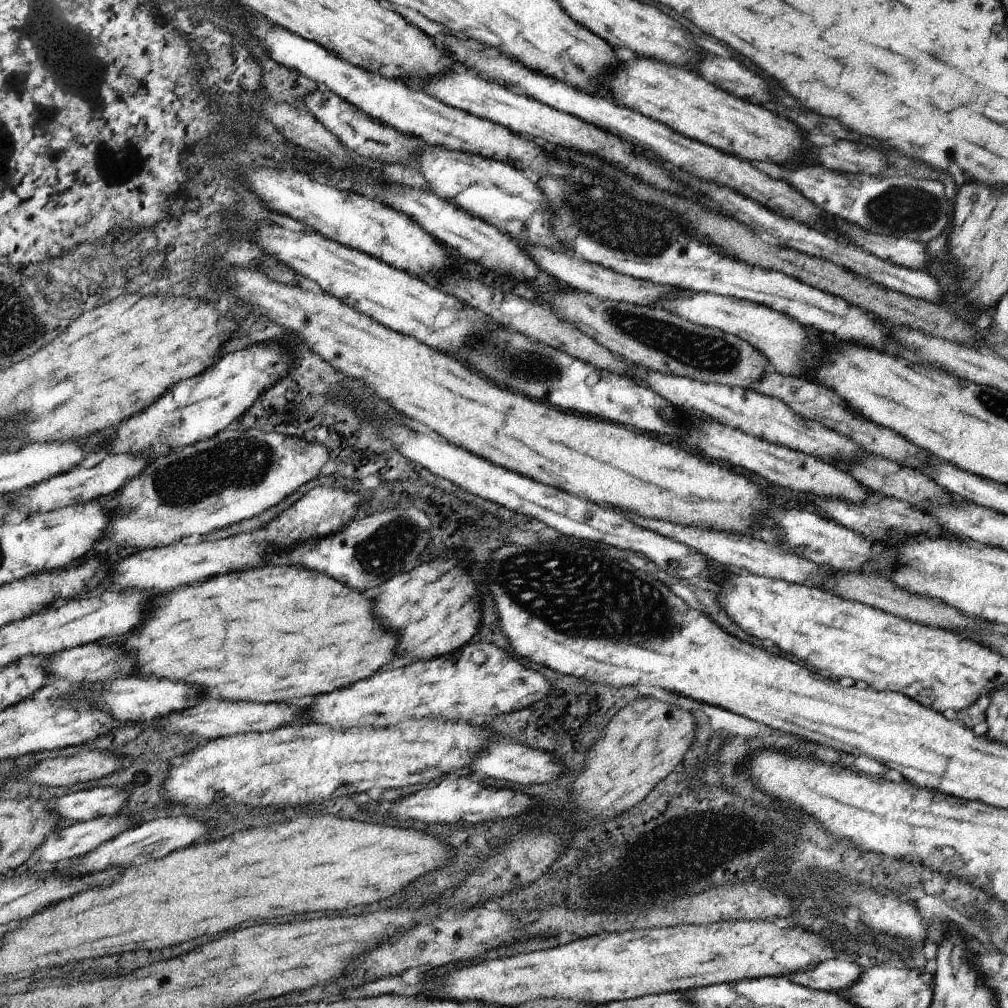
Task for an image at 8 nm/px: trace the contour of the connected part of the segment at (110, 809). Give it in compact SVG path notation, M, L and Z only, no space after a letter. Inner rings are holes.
M93 787L55 799L54 810L62 816L61 828L75 822L116 815L125 804L127 792L112 787Z

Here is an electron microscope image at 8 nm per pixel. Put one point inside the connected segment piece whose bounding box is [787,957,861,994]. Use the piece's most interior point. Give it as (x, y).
(836, 975)

